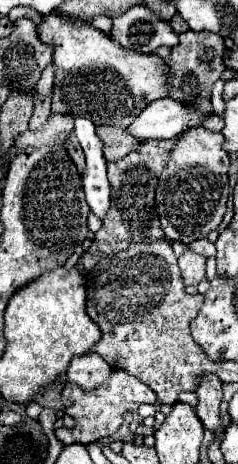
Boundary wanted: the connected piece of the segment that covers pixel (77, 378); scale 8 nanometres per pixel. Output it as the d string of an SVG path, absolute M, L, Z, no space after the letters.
M95 352L73 356L67 368L67 380L79 384L85 390L91 390L103 382L103 378L111 372L109 364Z

